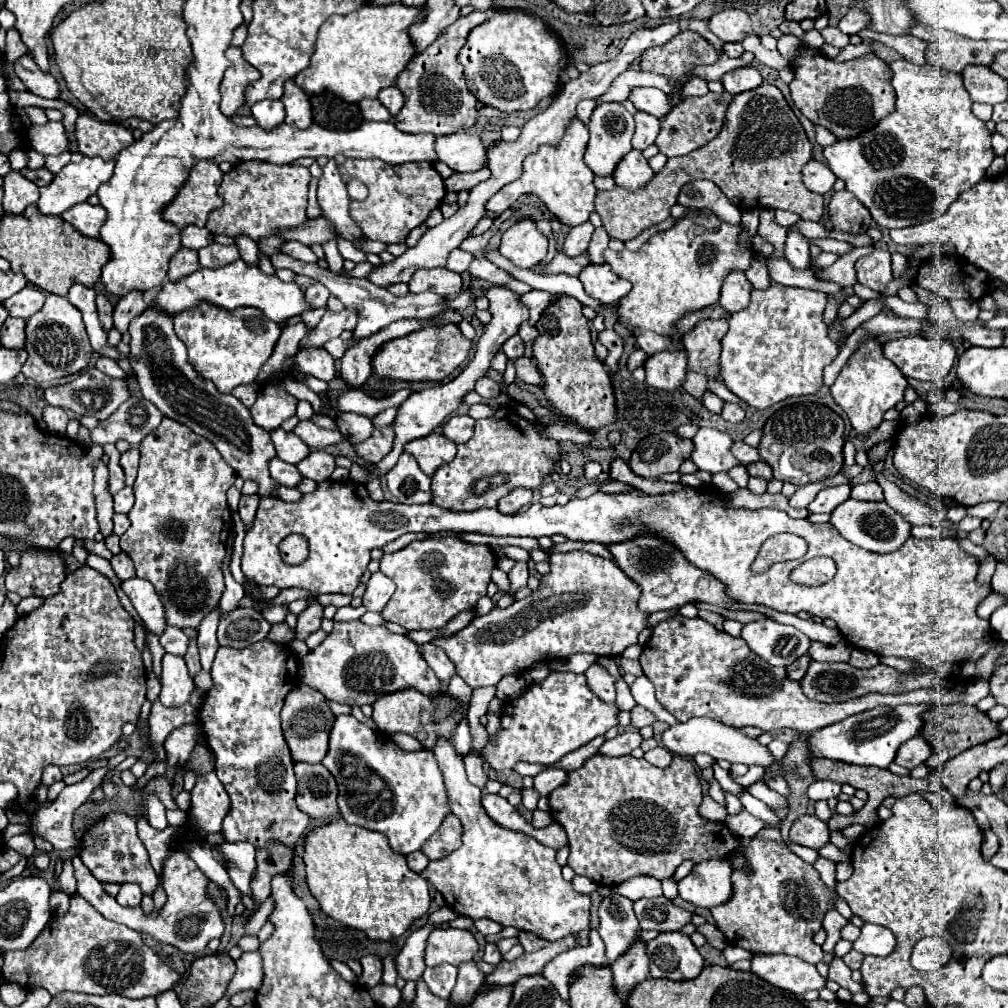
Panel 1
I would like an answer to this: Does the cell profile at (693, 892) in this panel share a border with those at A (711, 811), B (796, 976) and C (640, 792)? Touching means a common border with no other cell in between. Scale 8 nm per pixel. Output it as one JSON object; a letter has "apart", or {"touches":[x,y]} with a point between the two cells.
{"A":"apart","B":"apart","C":{"touches":[712,859]}}

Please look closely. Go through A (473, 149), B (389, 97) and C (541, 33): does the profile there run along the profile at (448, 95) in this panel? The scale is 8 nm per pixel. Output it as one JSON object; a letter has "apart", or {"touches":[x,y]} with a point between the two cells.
{"A":{"touches":[451,133]},"B":{"touches":[403,99]},"C":{"touches":[463,65]}}

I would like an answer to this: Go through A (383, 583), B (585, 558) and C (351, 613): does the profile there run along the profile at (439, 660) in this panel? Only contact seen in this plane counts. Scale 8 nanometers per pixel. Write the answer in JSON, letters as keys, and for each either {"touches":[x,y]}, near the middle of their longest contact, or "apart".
{"A":"apart","B":{"touches":[446,655]},"C":"apart"}

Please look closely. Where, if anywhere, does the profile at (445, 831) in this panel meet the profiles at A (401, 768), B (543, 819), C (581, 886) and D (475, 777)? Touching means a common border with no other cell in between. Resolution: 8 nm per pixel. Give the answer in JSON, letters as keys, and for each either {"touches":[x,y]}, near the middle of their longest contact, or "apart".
{"A":{"touches":[435,831]},"B":"apart","C":"apart","D":"apart"}

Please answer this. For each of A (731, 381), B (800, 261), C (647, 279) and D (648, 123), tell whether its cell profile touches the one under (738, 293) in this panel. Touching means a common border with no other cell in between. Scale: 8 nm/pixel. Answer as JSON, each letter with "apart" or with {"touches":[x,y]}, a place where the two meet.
{"A":{"touches":[746,306]},"B":"apart","C":{"touches":[724,280]},"D":"apart"}

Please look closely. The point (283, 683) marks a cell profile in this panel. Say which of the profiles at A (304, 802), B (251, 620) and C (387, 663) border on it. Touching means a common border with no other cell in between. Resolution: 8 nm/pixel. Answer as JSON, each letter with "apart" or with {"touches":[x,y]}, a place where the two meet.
{"A":{"touches":[295,794]},"B":{"touches":[242,647]},"C":{"touches":[297,671]}}

